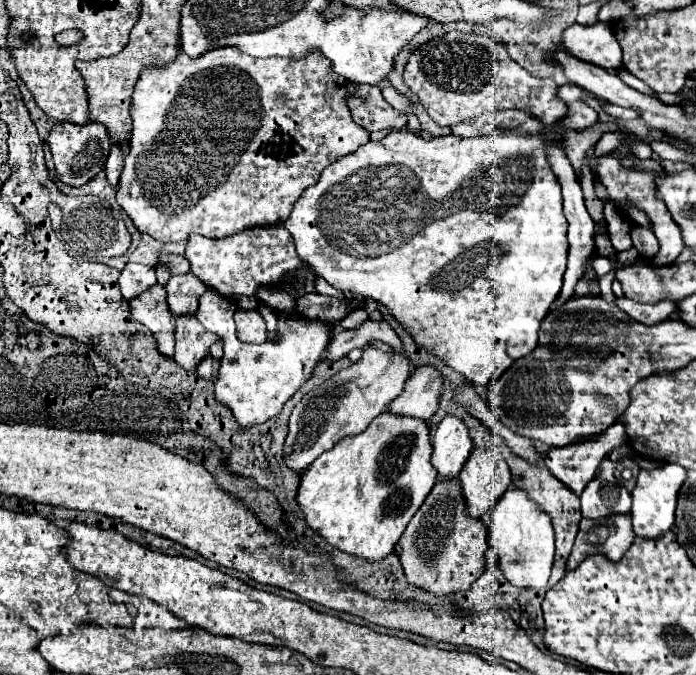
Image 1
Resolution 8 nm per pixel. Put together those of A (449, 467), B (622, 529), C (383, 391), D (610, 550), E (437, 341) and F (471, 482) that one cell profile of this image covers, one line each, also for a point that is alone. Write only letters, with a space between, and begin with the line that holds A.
A
B D
C
E
F

